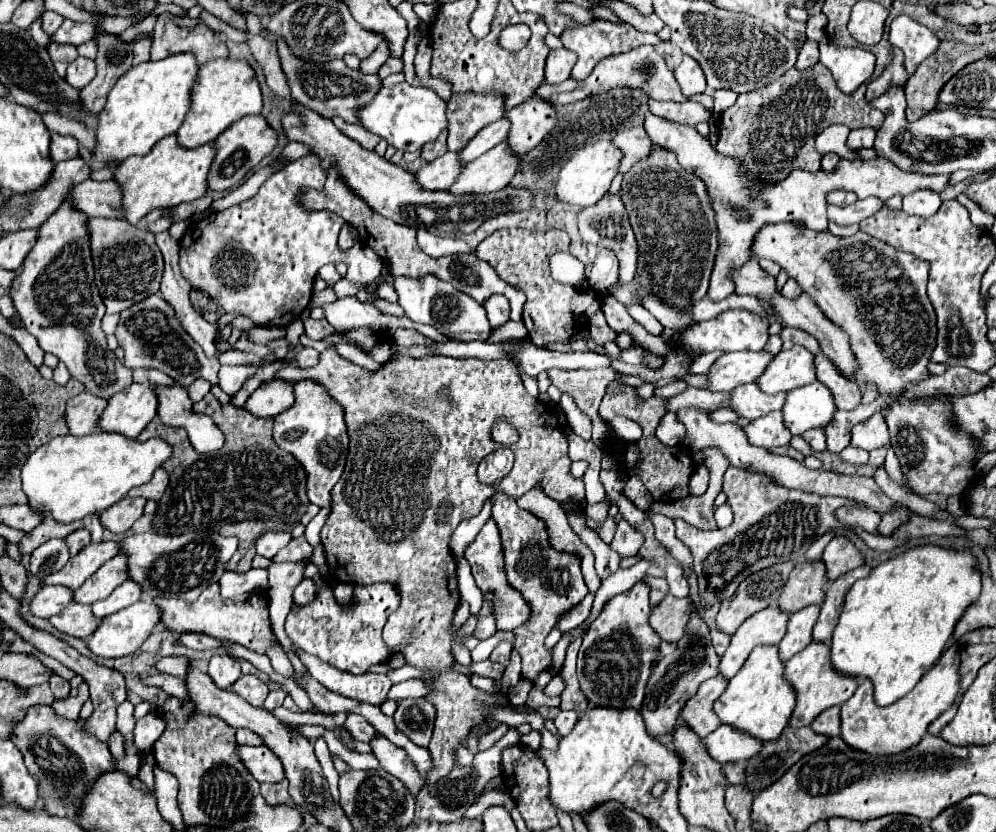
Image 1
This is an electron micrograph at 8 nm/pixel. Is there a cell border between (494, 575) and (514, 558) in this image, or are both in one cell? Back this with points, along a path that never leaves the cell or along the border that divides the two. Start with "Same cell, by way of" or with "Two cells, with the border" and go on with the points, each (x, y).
Two cells, with the border (496, 524), (502, 539), (504, 570), (507, 581), (513, 589), (519, 590), (519, 593), (522, 593), (523, 599), (526, 601)

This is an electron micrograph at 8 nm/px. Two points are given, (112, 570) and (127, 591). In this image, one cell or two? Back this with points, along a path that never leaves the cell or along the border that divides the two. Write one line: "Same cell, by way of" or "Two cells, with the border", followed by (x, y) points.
Two cells, with the border (91, 606), (97, 601), (106, 599), (115, 590), (115, 587), (118, 587), (128, 578)

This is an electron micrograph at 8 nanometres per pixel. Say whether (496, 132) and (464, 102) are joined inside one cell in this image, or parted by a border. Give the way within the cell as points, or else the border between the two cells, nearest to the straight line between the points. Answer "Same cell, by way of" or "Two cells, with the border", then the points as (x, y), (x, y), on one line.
Two cells, with the border (457, 153), (483, 127), (499, 121), (499, 119), (503, 119), (505, 116)

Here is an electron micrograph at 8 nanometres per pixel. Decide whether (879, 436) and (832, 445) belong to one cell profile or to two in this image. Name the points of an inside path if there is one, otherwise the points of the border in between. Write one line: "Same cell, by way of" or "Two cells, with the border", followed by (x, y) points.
Two cells, with the border (850, 445), (852, 437), (852, 428), (855, 425), (857, 425), (857, 423), (869, 419), (869, 417), (873, 416), (875, 413), (885, 413)

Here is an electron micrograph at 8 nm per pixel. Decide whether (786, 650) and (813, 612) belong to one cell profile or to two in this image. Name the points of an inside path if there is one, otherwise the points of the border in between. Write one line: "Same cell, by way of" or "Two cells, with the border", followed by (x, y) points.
Same cell, by way of (795, 634)

